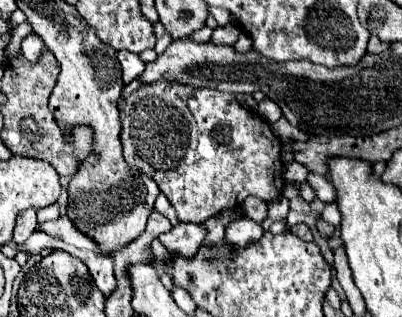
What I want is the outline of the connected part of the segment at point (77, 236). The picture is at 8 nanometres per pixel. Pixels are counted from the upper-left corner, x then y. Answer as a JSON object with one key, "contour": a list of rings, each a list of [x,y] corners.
{"contour":[[[61,215],[61,217],[57,217],[55,221],[39,223],[37,229],[43,231],[43,233],[47,233],[47,235],[51,235],[51,237],[57,237],[57,239],[69,243],[69,245],[75,245],[75,247],[81,247],[81,249],[91,249],[91,251],[99,253],[95,241],[91,241],[87,235],[79,233],[79,231],[75,229],[75,225],[67,219],[67,215]]]}

